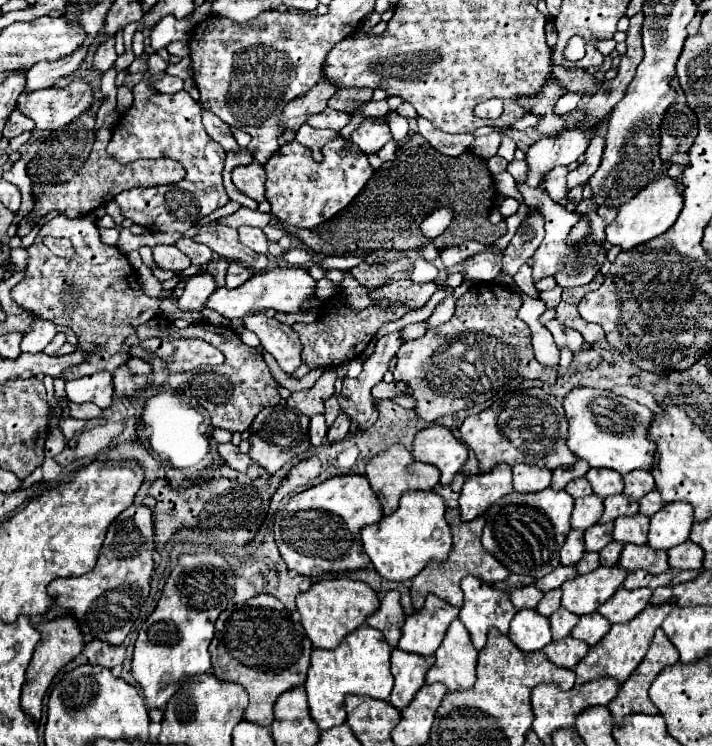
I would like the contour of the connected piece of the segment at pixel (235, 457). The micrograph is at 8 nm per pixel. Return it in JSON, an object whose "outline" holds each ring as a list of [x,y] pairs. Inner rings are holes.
{"outline":[[[218,444],[218,452],[220,452],[220,456],[224,458],[224,462],[230,466],[230,468],[234,468],[234,470],[238,470],[238,472],[244,472],[244,470],[248,470],[248,466],[250,466],[250,458],[246,456],[246,454],[242,454],[240,450],[238,450],[238,446],[234,446],[234,444]]]}

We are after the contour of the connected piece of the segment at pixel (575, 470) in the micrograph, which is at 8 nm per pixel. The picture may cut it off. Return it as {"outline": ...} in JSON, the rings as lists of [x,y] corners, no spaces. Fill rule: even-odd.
{"outline":[[[580,460],[580,462],[576,462],[576,466],[564,466],[564,468],[556,468],[554,472],[552,472],[552,488],[554,490],[564,490],[564,486],[570,482],[570,480],[574,480],[574,478],[580,478],[580,476],[584,476],[586,472],[588,472],[588,462],[584,462],[584,460]]]}

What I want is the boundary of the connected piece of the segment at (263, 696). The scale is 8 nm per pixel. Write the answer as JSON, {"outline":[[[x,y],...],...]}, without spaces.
{"outline":[[[258,594],[242,604],[228,606],[220,614],[220,618],[216,620],[216,634],[210,644],[210,654],[212,654],[212,674],[220,680],[240,684],[248,692],[250,704],[244,710],[244,718],[250,720],[252,724],[268,728],[274,720],[272,706],[278,700],[278,696],[284,694],[286,690],[304,686],[306,672],[310,666],[312,644],[310,644],[302,624],[298,620],[294,620],[294,616],[284,608],[284,604],[278,598],[274,598],[270,594]]]}

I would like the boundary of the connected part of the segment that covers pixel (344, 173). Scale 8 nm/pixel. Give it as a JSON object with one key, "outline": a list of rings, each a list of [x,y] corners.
{"outline":[[[336,138],[322,146],[322,160],[314,160],[312,148],[292,140],[264,164],[266,168],[266,198],[272,204],[272,214],[282,220],[282,224],[296,228],[316,228],[318,224],[330,220],[334,214],[344,210],[352,198],[362,190],[362,186],[374,174],[368,164],[368,156],[350,140]]]}

